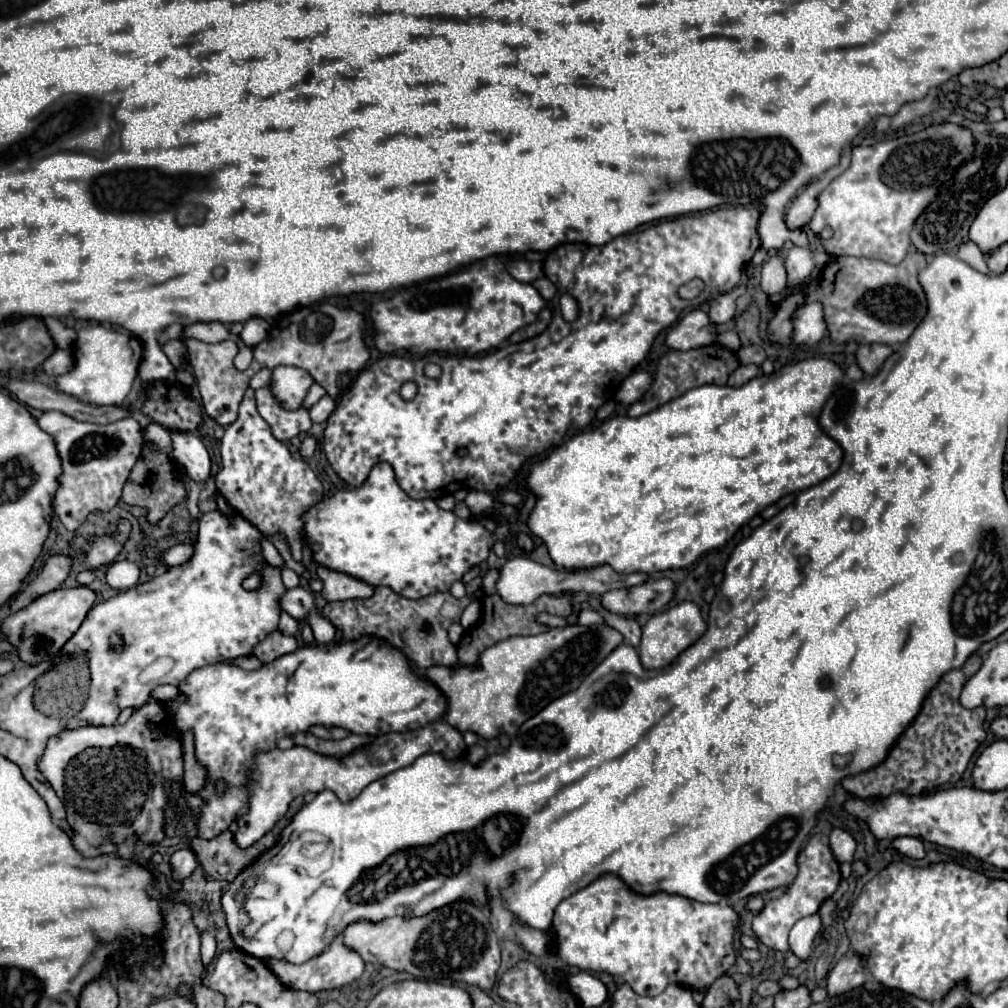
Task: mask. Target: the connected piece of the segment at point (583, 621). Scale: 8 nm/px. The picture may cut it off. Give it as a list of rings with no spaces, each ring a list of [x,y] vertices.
[[[584,609],[584,611],[578,613],[578,623],[580,623],[580,625],[604,625],[604,619],[602,619],[602,615],[598,615],[596,611]]]

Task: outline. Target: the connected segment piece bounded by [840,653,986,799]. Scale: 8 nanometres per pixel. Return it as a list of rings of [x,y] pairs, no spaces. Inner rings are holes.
[[[974,653],[966,659],[966,663],[960,669],[952,669],[946,675],[942,675],[938,685],[924,699],[916,719],[902,731],[898,741],[888,751],[886,759],[868,771],[844,777],[840,785],[850,795],[864,799],[864,797],[880,797],[892,793],[924,795],[946,783],[956,783],[966,771],[974,751],[986,739],[986,729],[984,729],[986,709],[984,707],[966,709],[958,701],[964,683],[980,669],[980,665],[982,657]]]

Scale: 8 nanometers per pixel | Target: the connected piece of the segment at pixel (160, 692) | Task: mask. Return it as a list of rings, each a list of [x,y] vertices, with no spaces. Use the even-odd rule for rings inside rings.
[[[160,685],[156,689],[152,689],[152,697],[156,701],[166,701],[166,699],[176,699],[176,701],[184,701],[184,695],[178,691],[178,687],[174,685]]]

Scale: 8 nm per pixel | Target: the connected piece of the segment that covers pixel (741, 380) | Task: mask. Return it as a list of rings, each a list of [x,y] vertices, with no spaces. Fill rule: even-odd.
[[[740,365],[740,367],[730,375],[728,385],[732,385],[732,387],[742,387],[744,383],[748,383],[750,379],[754,379],[754,377],[758,377],[758,375],[760,375],[760,367],[756,367],[756,365]]]

